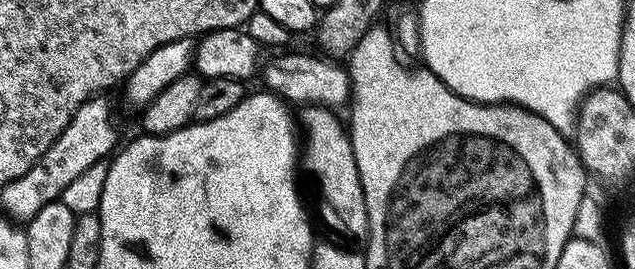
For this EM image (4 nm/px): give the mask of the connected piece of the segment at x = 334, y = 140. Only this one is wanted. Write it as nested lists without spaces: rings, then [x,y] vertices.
[[[306,106],[301,109],[300,128],[304,133],[304,151],[300,164],[310,175],[310,180],[318,189],[314,196],[318,199],[318,216],[326,223],[326,228],[338,242],[355,240],[365,245],[370,238],[368,202],[364,198],[364,182],[360,178],[360,166],[354,157],[354,143],[344,120],[337,111],[329,108]]]

